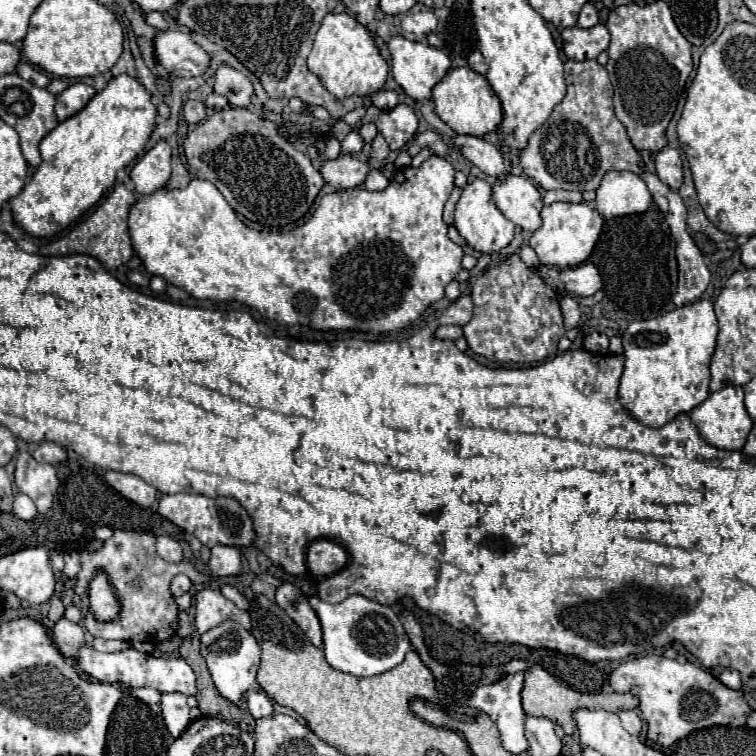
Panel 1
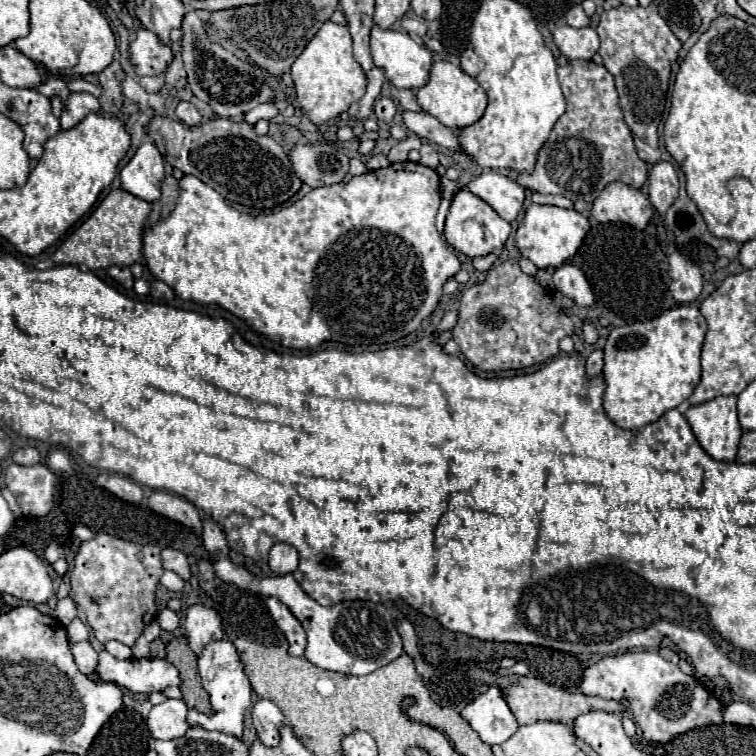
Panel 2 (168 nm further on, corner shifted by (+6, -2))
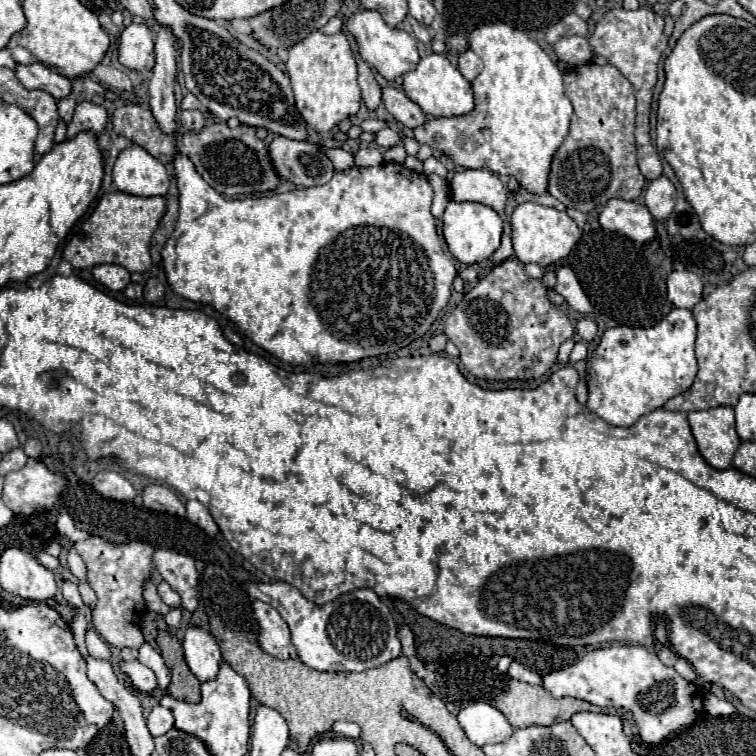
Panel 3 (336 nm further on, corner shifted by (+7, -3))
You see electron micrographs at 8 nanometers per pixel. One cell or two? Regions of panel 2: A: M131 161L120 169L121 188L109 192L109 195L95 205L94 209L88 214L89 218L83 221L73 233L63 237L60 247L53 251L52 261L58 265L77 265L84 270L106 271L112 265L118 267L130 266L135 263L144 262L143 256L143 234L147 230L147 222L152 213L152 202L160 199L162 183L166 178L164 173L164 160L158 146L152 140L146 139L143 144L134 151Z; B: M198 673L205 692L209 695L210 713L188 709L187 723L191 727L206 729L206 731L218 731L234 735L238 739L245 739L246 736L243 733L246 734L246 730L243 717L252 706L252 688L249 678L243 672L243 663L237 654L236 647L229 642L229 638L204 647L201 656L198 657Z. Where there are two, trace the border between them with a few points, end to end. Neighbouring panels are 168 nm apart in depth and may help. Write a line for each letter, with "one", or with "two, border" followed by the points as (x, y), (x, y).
A: two, border (121, 188), (136, 196), (151, 202)
B: one

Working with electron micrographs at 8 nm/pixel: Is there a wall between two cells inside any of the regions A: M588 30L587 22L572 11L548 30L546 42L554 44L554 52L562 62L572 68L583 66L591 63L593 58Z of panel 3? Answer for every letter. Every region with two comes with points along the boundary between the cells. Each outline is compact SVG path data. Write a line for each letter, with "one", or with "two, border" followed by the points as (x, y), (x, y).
A: two, border (587, 36), (577, 34), (566, 35), (553, 43)

